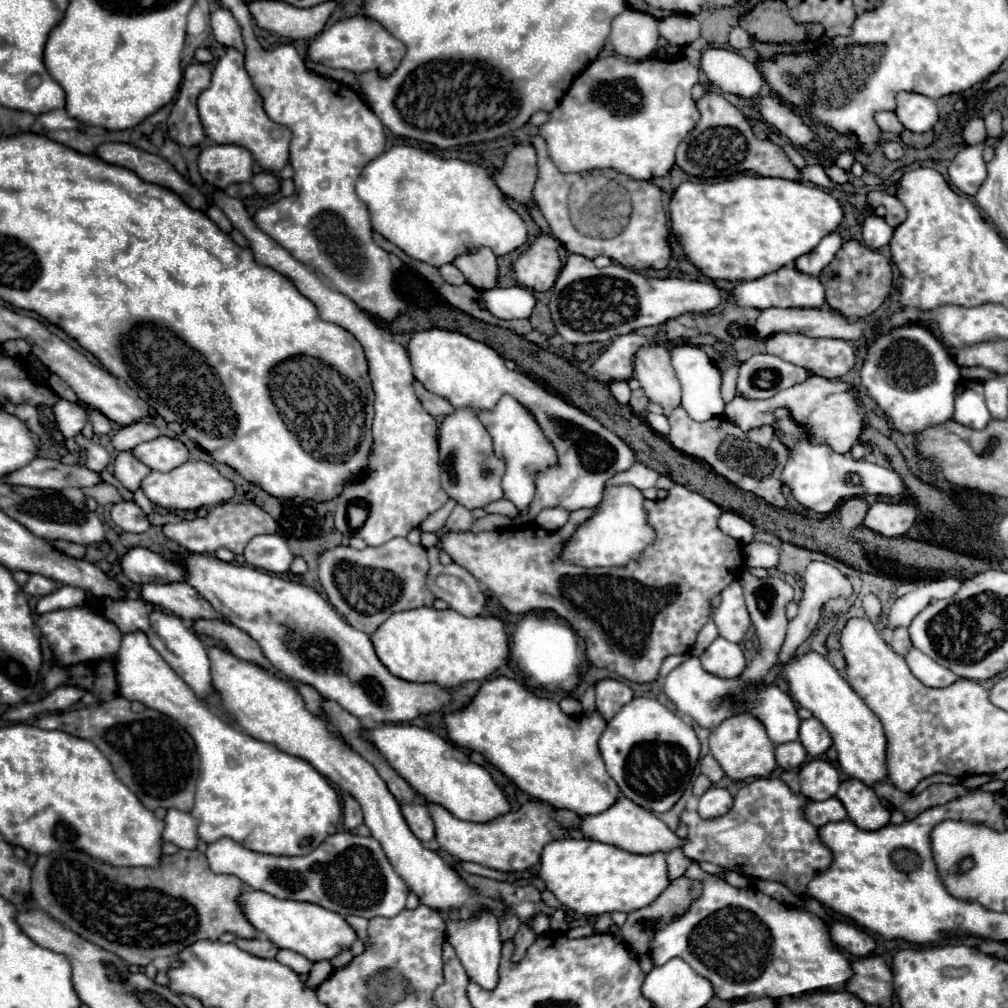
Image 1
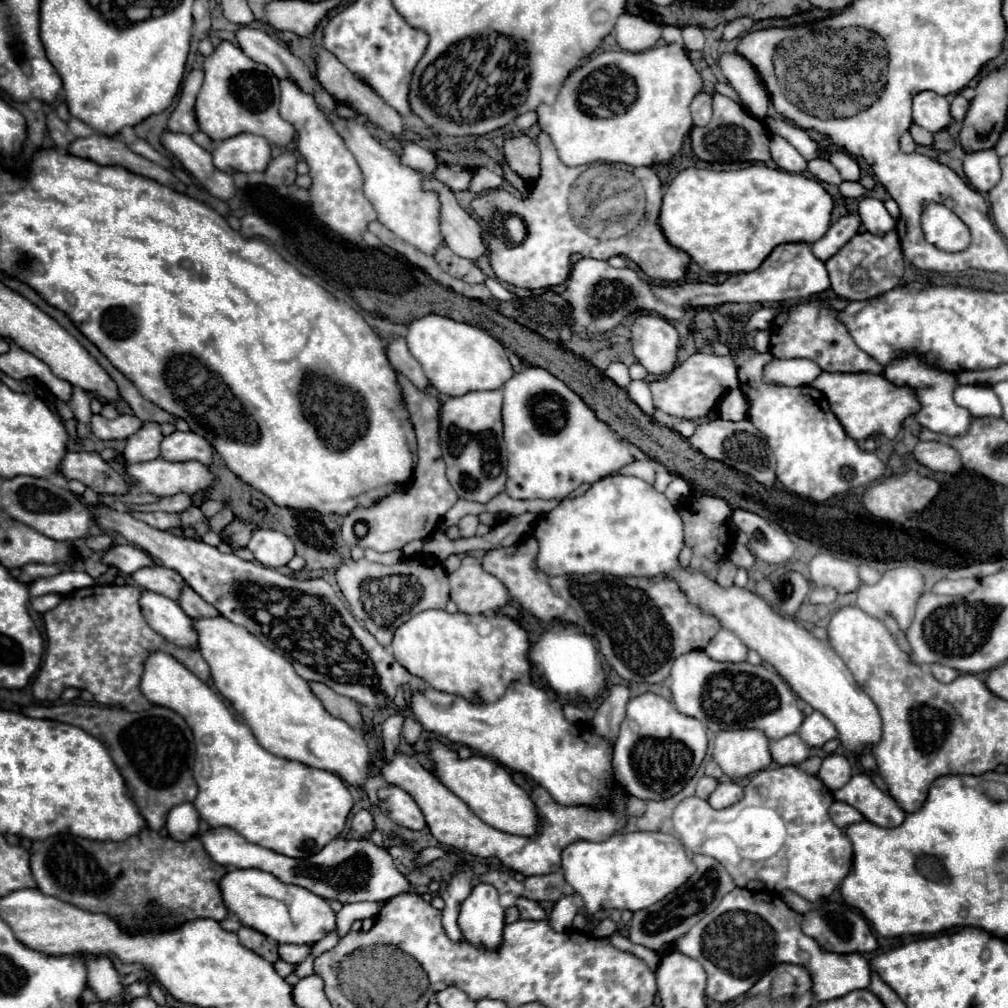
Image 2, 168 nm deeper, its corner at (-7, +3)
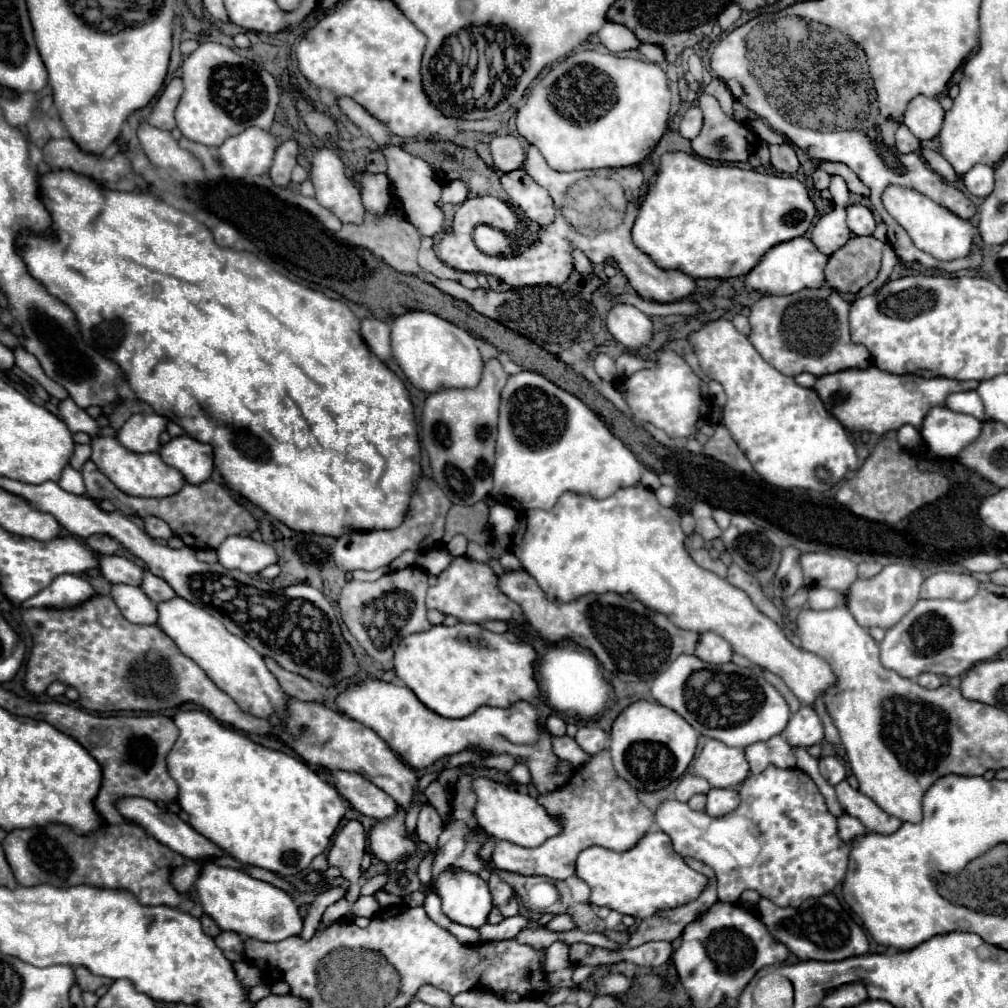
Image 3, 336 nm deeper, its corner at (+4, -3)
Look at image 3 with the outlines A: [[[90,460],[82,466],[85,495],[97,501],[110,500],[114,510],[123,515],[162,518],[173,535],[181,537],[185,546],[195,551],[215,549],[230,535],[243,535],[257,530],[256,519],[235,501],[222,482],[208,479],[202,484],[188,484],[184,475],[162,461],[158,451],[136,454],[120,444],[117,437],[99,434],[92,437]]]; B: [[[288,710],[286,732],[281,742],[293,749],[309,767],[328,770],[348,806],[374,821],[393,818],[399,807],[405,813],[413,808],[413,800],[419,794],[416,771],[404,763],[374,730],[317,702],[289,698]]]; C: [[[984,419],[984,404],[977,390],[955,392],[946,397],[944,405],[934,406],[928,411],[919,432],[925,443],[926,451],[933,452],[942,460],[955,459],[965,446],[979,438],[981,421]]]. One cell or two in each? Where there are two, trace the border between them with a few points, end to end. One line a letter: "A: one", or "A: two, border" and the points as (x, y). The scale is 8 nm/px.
A: two, border (91, 459), (117, 487), (130, 495), (163, 497), (177, 492), (187, 483)
B: two, border (330, 772), (332, 770), (345, 770), (359, 773), (383, 789), (399, 806)
C: two, border (942, 405), (953, 411), (968, 413), (980, 421)

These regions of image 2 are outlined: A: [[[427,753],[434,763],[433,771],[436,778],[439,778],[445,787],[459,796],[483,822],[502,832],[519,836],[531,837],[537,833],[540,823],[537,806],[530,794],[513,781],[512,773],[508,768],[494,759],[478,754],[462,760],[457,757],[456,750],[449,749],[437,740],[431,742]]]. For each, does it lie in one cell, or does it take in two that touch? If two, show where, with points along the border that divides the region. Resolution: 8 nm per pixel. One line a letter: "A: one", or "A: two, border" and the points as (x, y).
A: one

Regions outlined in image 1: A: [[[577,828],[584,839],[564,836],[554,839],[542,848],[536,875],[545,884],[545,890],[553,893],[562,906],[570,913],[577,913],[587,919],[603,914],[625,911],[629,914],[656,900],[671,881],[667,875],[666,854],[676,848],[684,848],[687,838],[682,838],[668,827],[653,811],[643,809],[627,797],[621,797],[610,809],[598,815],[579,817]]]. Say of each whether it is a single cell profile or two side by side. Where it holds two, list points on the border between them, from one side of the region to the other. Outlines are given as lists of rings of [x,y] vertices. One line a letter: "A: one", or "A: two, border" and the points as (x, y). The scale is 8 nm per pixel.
A: two, border (585, 838), (613, 844), (623, 850), (636, 854), (651, 854), (658, 851), (665, 854)

